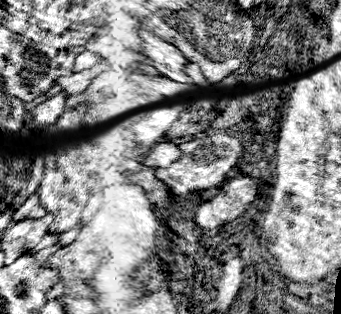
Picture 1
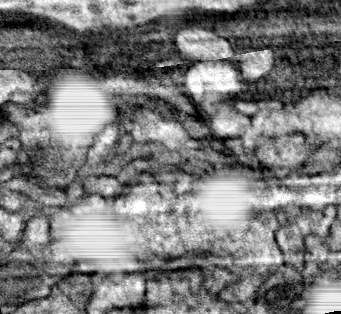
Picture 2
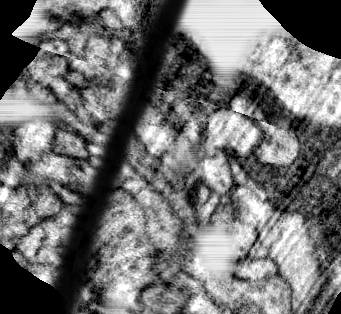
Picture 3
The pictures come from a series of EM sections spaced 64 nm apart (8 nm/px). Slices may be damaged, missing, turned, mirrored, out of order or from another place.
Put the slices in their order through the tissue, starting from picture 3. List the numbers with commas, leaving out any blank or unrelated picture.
3, 2, 1

